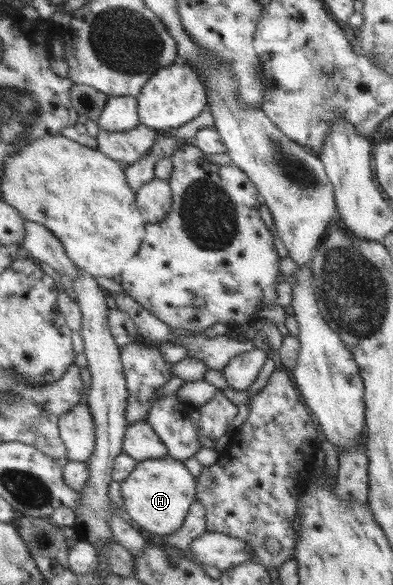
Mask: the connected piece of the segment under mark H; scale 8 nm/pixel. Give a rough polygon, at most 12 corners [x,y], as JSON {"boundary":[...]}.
{"boundary":[[171,456],[120,483],[123,513],[149,537],[185,523],[198,480]]}

